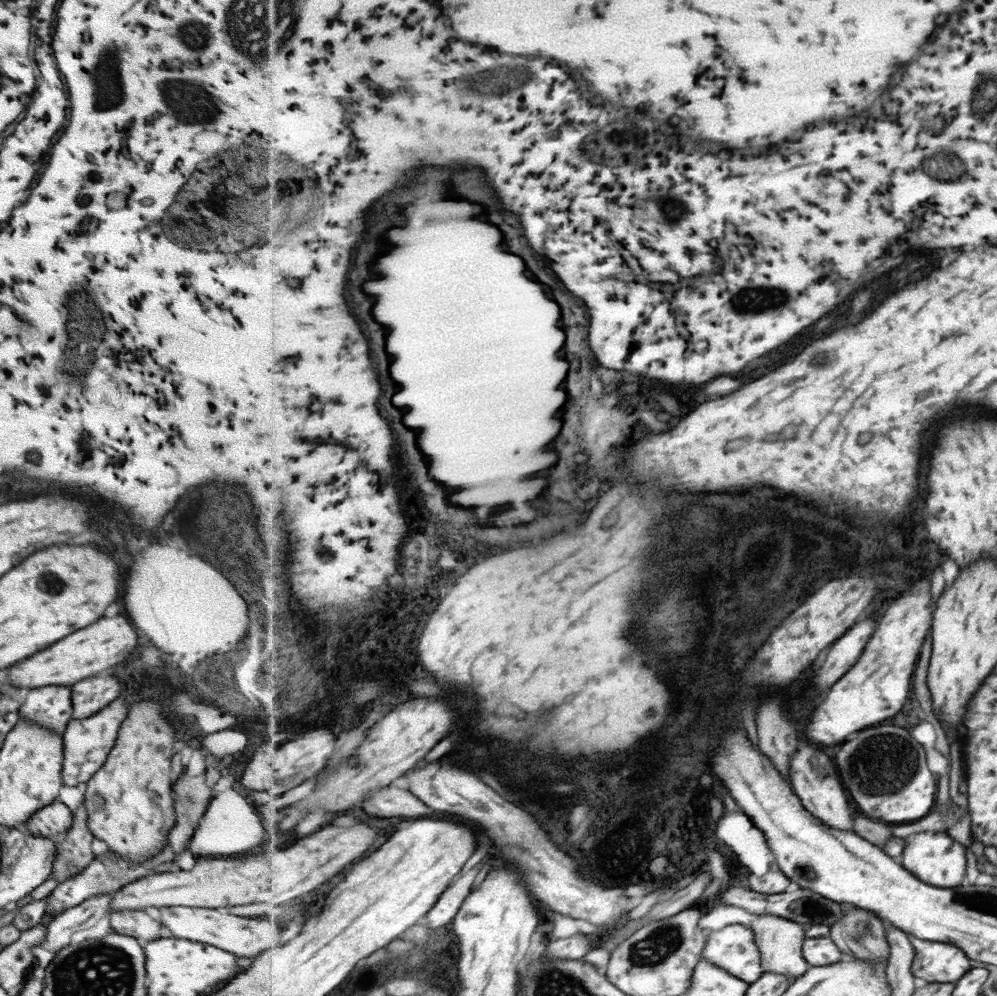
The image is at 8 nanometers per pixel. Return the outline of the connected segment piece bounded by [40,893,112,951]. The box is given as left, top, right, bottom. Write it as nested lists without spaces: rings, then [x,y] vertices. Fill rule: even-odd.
[[[109,893],[89,895],[81,904],[66,908],[53,917],[46,926],[46,937],[41,948],[58,951],[68,944],[69,936],[75,932],[89,929],[109,908],[112,896]]]

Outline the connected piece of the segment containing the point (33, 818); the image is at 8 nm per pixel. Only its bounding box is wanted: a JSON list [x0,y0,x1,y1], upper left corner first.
[24,799,72,838]

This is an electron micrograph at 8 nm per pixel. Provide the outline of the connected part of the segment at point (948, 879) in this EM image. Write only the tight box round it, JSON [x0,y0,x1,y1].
[900,832,965,888]

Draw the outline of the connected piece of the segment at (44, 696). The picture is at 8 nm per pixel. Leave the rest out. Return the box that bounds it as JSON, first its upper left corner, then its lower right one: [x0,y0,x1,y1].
[18,685,71,733]

